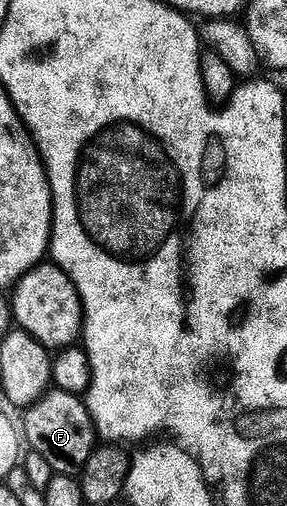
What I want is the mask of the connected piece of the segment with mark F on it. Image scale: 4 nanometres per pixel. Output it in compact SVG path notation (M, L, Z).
M54 388L46 392L45 396L38 397L24 410L25 418L19 421L19 429L23 434L23 441L32 452L38 453L47 461L54 474L73 475L80 471L87 463L89 456L95 450L95 430L89 418L82 398L75 393L64 393L63 390Z

